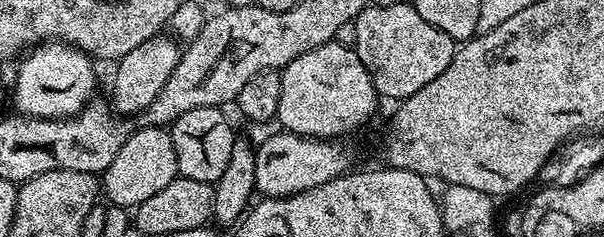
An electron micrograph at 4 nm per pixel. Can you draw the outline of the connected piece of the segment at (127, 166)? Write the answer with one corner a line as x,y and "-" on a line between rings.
142,125
142,128
131,130
124,141
120,153
116,153
116,161
108,165
108,169
101,176
100,183
104,188
104,195
115,207
133,209
148,201
148,197
160,193
164,185
179,178
176,165
176,149
172,145
172,137
166,127
152,127

